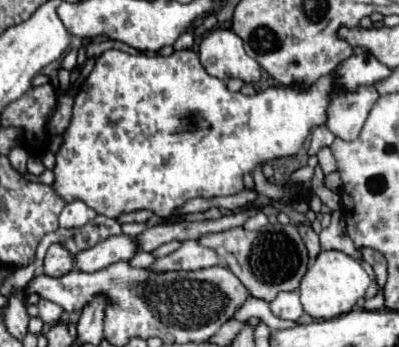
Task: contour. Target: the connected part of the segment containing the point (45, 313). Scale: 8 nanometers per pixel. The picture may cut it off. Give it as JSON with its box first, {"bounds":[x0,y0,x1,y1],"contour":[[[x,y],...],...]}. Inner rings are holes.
{"bounds":[37,299,63,323],"contour":[[[41,299],[37,303],[37,307],[39,307],[39,319],[43,323],[57,323],[59,317],[61,317],[61,313],[63,313],[63,309],[59,305],[55,305],[51,301],[45,301],[45,299]]]}

